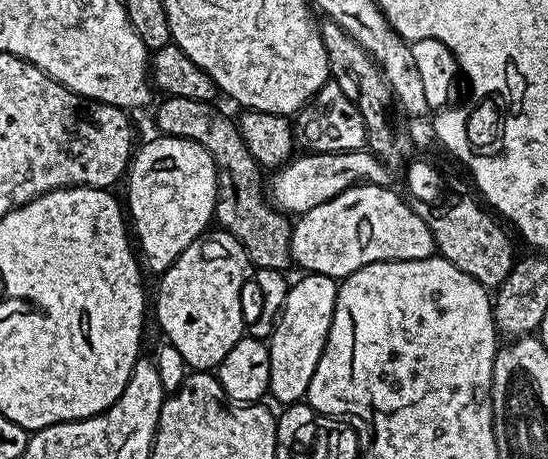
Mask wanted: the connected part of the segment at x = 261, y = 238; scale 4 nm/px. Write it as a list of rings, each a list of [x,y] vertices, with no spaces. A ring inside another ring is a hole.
[[[167,96],[154,117],[158,124],[157,132],[163,137],[194,141],[212,155],[218,166],[218,204],[214,206],[214,217],[222,224],[219,226],[225,232],[232,234],[245,247],[251,266],[258,269],[289,270],[292,265],[291,218],[268,200],[267,190],[266,193],[262,190],[262,166],[252,157],[252,151],[248,151],[238,130],[237,120],[233,116],[225,117],[218,107],[213,101]]]

